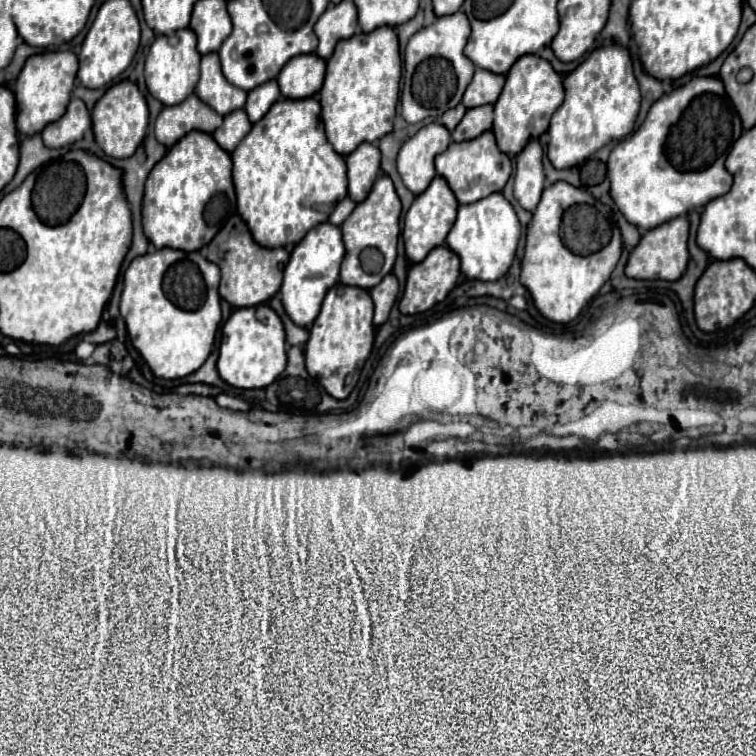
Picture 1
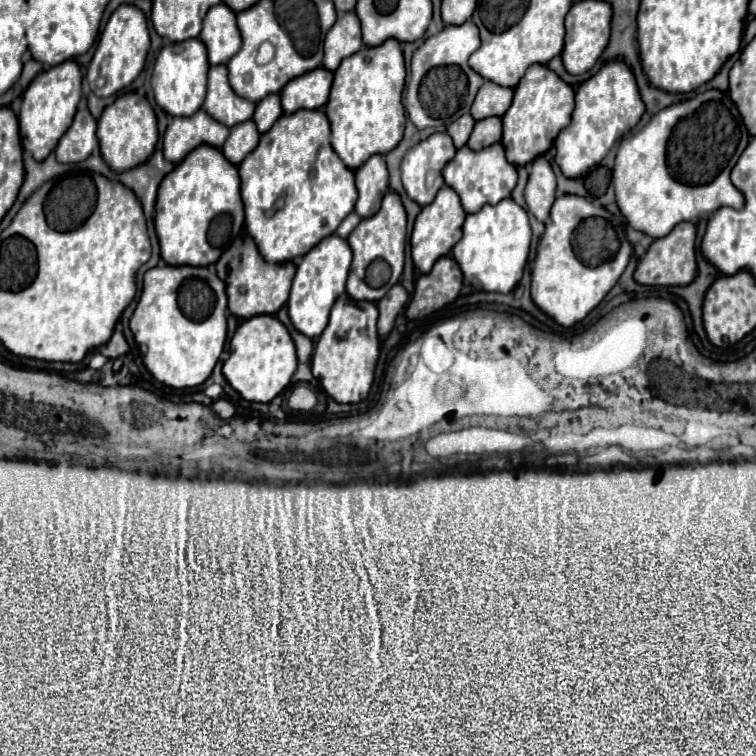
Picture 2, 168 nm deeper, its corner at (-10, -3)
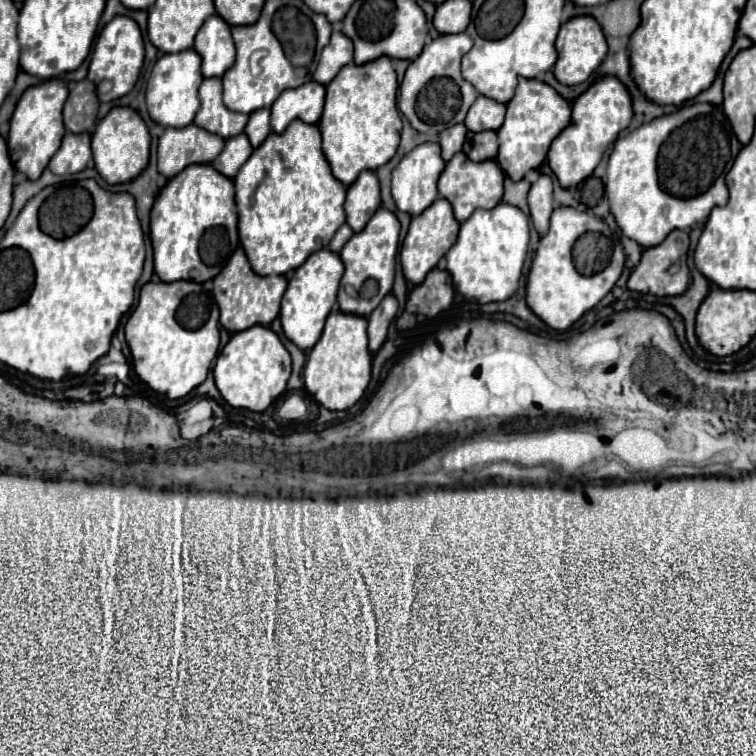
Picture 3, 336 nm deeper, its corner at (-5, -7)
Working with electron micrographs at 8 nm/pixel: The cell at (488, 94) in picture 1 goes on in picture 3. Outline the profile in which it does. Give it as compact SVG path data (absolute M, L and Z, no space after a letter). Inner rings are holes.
M477 96L473 106L467 112L465 126L471 132L481 132L481 130L499 130L503 124L505 116L505 104L487 98L487 96Z

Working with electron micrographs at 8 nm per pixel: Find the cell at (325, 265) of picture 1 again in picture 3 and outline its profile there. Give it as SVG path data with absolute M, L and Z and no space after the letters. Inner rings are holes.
M321 248L313 252L305 264L301 264L295 274L289 278L289 286L285 290L283 302L281 302L281 324L285 336L299 344L301 350L311 350L315 346L315 340L319 340L319 332L323 332L325 318L329 316L335 300L341 276L345 272L345 266L341 262L341 256L329 248Z

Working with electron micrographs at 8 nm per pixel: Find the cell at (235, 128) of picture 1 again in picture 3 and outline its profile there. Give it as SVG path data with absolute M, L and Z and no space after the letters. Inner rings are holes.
M237 134L237 136L225 140L223 152L211 162L211 166L215 170L219 170L223 176L233 178L235 172L247 162L247 156L251 156L251 152L253 152L253 146L251 146L247 134Z

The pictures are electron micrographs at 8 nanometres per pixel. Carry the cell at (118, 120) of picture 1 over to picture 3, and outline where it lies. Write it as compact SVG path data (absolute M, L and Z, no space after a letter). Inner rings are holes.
M129 106L111 108L109 114L97 124L97 128L93 132L93 140L91 140L95 168L107 184L129 182L135 176L139 176L147 166L149 146L151 146L149 130L147 130L143 118L139 116L139 112Z

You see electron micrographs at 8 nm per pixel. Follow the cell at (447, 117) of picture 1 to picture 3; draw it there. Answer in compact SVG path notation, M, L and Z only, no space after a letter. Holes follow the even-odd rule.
M455 124L455 126L449 126L447 130L443 130L439 134L439 144L443 148L443 160L451 160L453 154L457 154L463 146L463 140L467 136L467 128L465 124Z

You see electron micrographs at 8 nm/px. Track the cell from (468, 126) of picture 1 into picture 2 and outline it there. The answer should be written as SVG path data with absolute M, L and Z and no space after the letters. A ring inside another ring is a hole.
M496 116L484 118L474 126L472 136L468 140L468 148L482 150L486 146L492 146L492 144L500 142L500 132L502 132L502 120L500 118L496 118Z

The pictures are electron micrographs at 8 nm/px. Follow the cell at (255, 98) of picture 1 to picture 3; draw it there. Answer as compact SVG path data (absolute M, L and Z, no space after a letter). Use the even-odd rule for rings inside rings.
M261 108L261 110L255 110L249 114L249 122L245 126L245 132L251 140L251 146L257 148L265 138L267 134L271 132L271 124L269 124L269 108Z

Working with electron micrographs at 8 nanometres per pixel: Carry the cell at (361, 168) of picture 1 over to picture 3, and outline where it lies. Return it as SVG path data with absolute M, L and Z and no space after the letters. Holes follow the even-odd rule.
M363 170L359 178L347 186L345 214L347 224L353 228L353 232L361 232L379 206L381 206L379 180L373 170Z

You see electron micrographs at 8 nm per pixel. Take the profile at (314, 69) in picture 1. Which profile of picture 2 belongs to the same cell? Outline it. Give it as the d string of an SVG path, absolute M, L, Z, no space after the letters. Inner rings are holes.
M316 68L304 76L298 76L296 80L290 80L282 92L282 110L284 114L304 110L318 110L328 102L332 86L332 72L326 68Z

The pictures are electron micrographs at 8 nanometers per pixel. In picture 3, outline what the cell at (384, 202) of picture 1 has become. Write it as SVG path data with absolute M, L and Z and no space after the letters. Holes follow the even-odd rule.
M379 208L373 218L367 222L367 226L361 232L355 232L349 242L341 250L341 260L345 264L345 274L341 278L341 288L339 288L339 306L341 312L355 312L359 316L369 316L377 304L391 292L393 286L393 276L395 276L395 258L397 258L397 248L399 248L399 220L397 216L387 210ZM367 278L375 278L379 282L379 294L371 300L363 300L359 296L359 288Z

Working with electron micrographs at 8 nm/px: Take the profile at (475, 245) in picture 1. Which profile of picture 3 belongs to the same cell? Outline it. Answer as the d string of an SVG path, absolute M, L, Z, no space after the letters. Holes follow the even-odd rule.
M499 202L491 210L475 210L471 218L461 224L457 242L445 254L447 270L457 292L479 304L501 302L513 296L523 272L529 239L529 218L517 206Z

